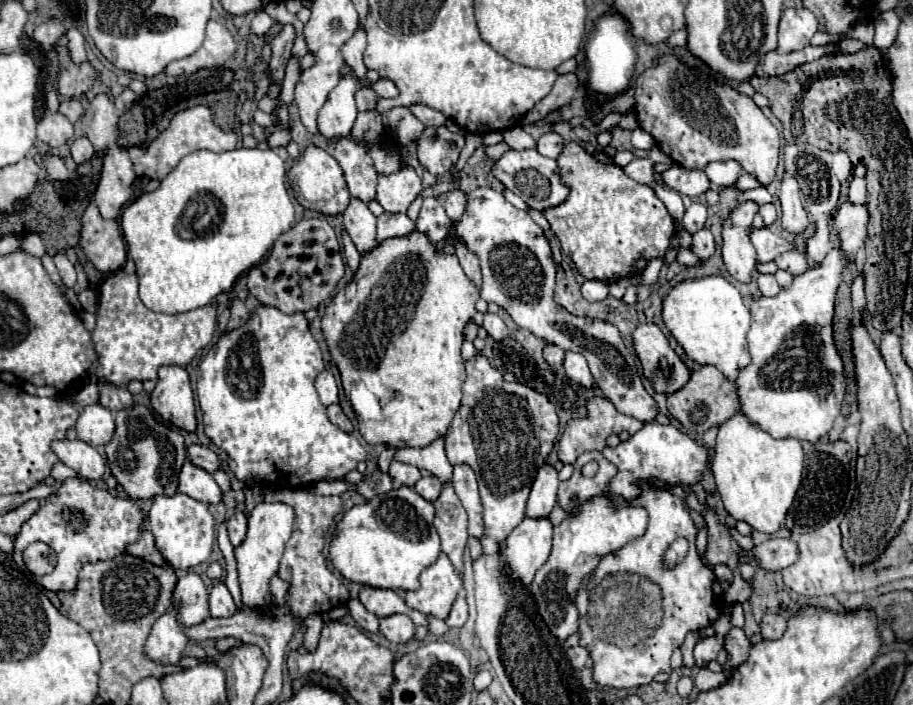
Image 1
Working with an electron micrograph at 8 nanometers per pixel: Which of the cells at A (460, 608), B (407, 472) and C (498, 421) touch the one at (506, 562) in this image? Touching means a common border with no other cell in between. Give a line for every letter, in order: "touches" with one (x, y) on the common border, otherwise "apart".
A: apart
B: apart
C: touches (511, 531)

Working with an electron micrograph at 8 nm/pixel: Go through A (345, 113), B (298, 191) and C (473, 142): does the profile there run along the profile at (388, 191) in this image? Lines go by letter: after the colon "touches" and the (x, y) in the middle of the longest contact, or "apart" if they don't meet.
A: apart
B: apart
C: apart

